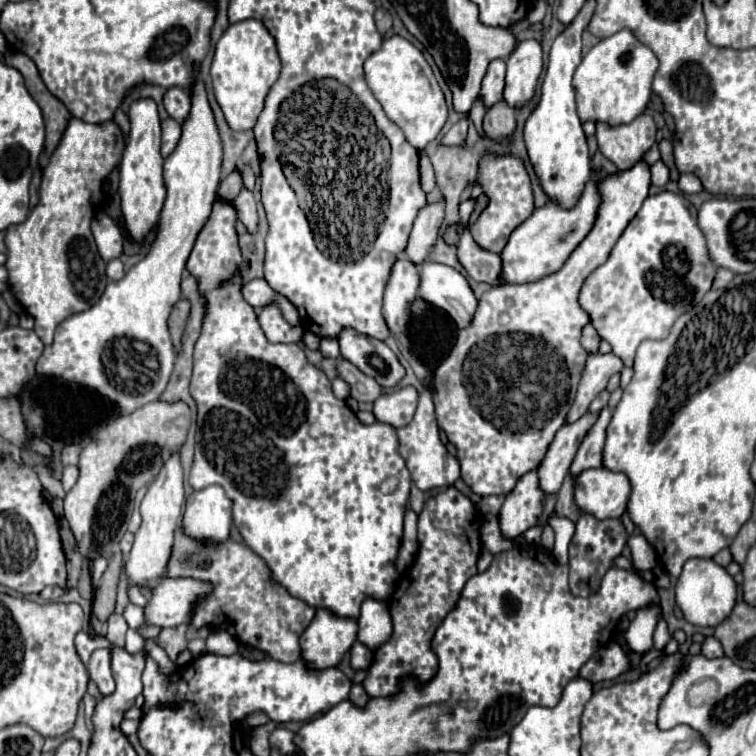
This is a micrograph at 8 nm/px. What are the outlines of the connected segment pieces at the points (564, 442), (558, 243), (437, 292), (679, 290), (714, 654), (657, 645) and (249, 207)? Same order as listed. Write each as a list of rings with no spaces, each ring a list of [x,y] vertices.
[[[587,412],[585,416],[581,416],[581,420],[561,426],[561,430],[555,434],[553,442],[547,448],[545,458],[537,468],[539,488],[545,494],[545,498],[559,492],[563,478],[569,472],[569,466],[575,458],[575,452],[595,420],[597,420],[597,414]]]
[[[593,168],[593,174],[591,174],[589,182],[585,184],[581,198],[573,208],[563,208],[555,200],[549,200],[545,206],[535,208],[535,212],[521,226],[517,226],[513,230],[505,250],[501,252],[501,258],[503,258],[503,282],[509,282],[509,284],[533,282],[533,280],[539,280],[541,276],[549,276],[549,274],[557,272],[561,268],[561,264],[565,264],[565,260],[577,248],[577,244],[581,244],[581,240],[591,232],[591,228],[595,224],[595,218],[597,218],[597,210],[599,210],[599,204],[601,204],[601,194],[599,194],[599,178],[595,176],[595,172],[597,170]]]
[[[423,262],[419,264],[419,276],[419,296],[425,302],[445,310],[459,330],[471,326],[477,298],[461,272],[439,262]]]
[[[661,192],[643,202],[641,210],[611,250],[607,262],[587,276],[579,300],[589,312],[591,324],[597,328],[599,336],[613,346],[613,354],[619,356],[625,366],[633,366],[637,346],[647,338],[667,338],[675,320],[709,292],[713,276],[715,266],[705,252],[705,238],[697,232],[697,208],[681,194]]]
[[[713,636],[705,638],[705,642],[703,642],[703,656],[705,658],[721,658],[723,656],[723,648],[721,648],[719,640],[715,640]]]
[[[659,618],[659,622],[654,631],[653,647],[655,650],[663,650],[669,640],[671,640],[671,636],[669,636],[669,632],[667,632],[667,624],[665,624],[663,618]]]
[[[243,186],[241,192],[233,198],[233,208],[237,212],[237,218],[245,224],[245,228],[249,232],[255,232],[257,230],[257,210],[255,210],[255,200],[253,200],[253,194]]]

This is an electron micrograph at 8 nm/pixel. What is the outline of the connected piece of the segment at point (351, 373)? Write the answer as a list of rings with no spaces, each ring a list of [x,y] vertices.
[[[337,358],[337,372],[339,376],[349,384],[351,396],[357,402],[375,402],[377,396],[381,396],[381,386],[371,378],[365,376],[355,364],[351,364],[345,358]]]

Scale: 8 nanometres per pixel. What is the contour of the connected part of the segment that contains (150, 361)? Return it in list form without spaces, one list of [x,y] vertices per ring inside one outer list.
[[[197,82],[191,92],[191,112],[183,124],[183,136],[179,140],[177,150],[165,160],[165,186],[167,200],[159,220],[159,234],[153,242],[149,254],[129,268],[129,272],[115,282],[109,282],[103,296],[89,310],[79,312],[63,320],[55,330],[55,340],[51,346],[45,346],[45,352],[37,360],[37,374],[57,376],[65,382],[83,384],[87,388],[97,390],[99,394],[113,400],[123,414],[129,414],[153,400],[165,390],[175,362],[175,350],[167,330],[167,318],[173,304],[181,298],[181,274],[185,270],[187,258],[193,250],[193,244],[205,226],[213,204],[217,202],[219,188],[219,172],[223,160],[223,144],[213,120],[213,112],[207,102],[207,94],[203,82]]]

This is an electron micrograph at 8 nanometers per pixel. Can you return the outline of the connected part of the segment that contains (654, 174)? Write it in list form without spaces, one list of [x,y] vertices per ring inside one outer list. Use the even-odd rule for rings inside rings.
[[[659,160],[657,164],[651,166],[651,184],[653,186],[665,186],[669,182],[669,170],[667,166]]]

